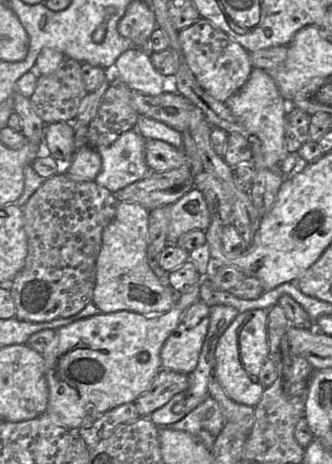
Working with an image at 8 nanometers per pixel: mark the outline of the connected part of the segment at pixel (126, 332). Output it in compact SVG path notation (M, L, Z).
M201 282L196 283L191 287L191 289L188 289L185 293L177 294L177 300L174 306L165 313L154 314L154 315L143 315L127 310L121 310L114 313L100 312L99 314L77 320L75 322L72 322L71 324L62 326L57 330L55 330L56 338L54 339L51 345L51 350L43 354L43 357L45 359L45 377L49 389L48 407L45 413L48 413L50 415L54 423L59 424L69 429L71 432L76 433L84 425L93 423L93 421L103 413L115 407L118 407L122 404L136 402L138 397L149 389L153 380L162 369L162 360L160 355L162 347L166 342L166 340L169 338L169 336L177 328L181 317L185 314L187 309L193 303L200 300L200 286Z

